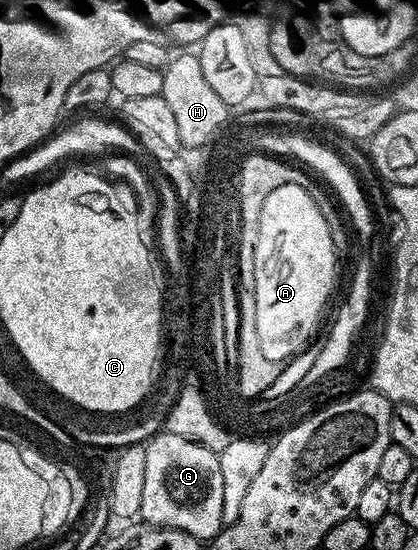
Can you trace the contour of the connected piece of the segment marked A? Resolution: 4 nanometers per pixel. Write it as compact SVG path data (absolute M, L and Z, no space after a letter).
M281 185L263 204L259 214L258 241L254 250L255 318L259 329L259 347L263 355L271 362L280 365L293 359L314 339L317 323L321 320L321 311L333 292L333 279L337 276L339 256L332 245L331 230L327 218L319 214L319 206L311 198L309 189L303 186Z

